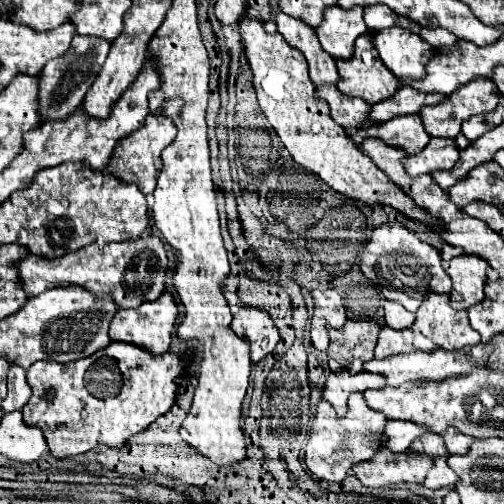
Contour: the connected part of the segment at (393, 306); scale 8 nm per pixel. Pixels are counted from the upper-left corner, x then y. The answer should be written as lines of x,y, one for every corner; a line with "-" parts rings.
386,300
384,302
384,320
386,320
386,326
390,326
394,330
402,330
402,328
408,328
410,324
414,324
414,314
408,312
400,302

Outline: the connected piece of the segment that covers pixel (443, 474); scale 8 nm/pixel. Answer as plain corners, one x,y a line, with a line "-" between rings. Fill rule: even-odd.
434,458
434,466
428,470
428,476
426,476
426,480
422,484
426,488
430,488
430,490
438,490
438,488
452,486
454,482
458,482
458,476
448,468
446,460

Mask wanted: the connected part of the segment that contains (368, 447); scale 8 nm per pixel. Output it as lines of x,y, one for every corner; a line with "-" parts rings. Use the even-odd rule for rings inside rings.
358,392
348,398
348,412
342,418
338,418
334,408
330,408
324,400
318,402
316,416
312,422
312,434
306,444
306,458
304,458
308,472
320,480
342,482
352,468
346,456
354,456
354,460
370,460
380,450
380,436
386,422
388,420
380,412
366,408
366,402
362,400
362,394
-
340,444
346,444
346,450
342,450
342,454
338,452

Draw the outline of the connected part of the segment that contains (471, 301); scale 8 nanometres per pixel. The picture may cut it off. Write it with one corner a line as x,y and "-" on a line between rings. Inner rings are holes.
462,254
444,262
444,268
452,278
452,292
450,292
452,308
466,310
482,300
488,268
486,260
480,260
480,256

